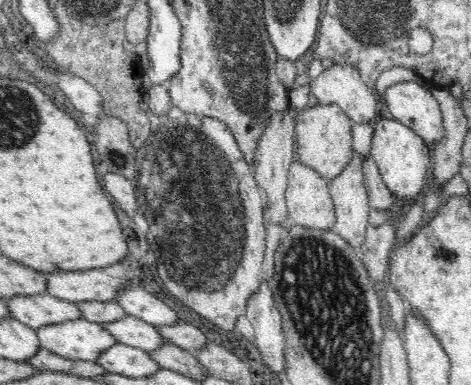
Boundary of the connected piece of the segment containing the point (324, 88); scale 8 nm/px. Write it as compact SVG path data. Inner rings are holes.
M339 64L323 70L316 78L311 79L310 94L315 96L318 105L338 105L339 109L355 124L373 123L377 118L377 97L374 90L367 87L358 68L354 64Z

